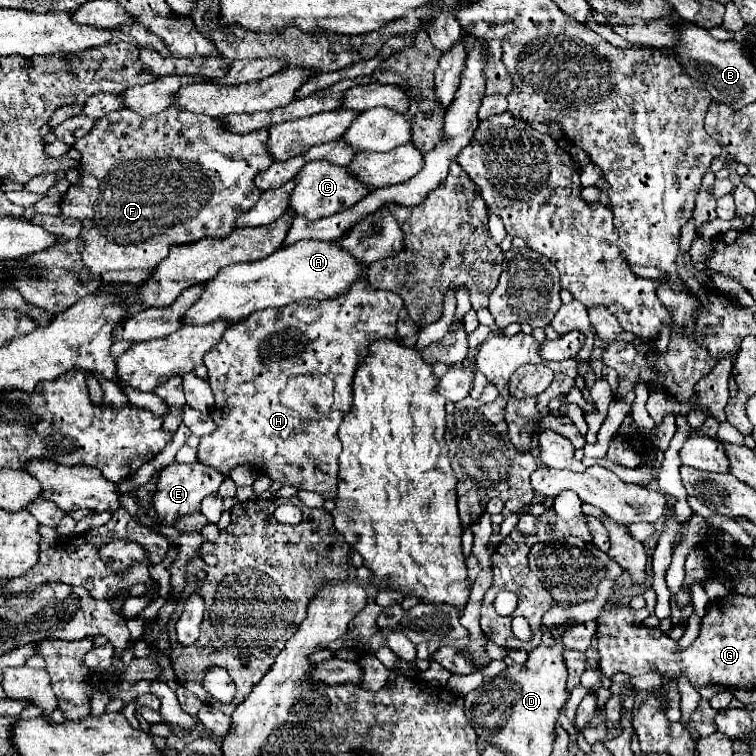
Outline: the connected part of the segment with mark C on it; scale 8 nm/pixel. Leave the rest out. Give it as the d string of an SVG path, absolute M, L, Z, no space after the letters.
M311 161L303 165L301 171L295 175L293 183L295 183L295 189L289 199L289 211L303 215L307 221L317 221L321 217L341 213L343 209L353 207L371 191L365 185L359 185L359 181L355 181L345 167L327 165L327 161Z

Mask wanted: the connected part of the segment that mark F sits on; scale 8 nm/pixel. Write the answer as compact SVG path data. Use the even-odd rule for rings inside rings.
M175 107L161 111L157 117L139 117L131 109L119 109L95 121L93 129L73 145L81 153L79 181L69 185L59 205L65 217L81 219L81 259L85 269L95 275L123 269L153 269L167 257L169 245L191 243L203 237L227 237L235 217L259 201L261 191L255 189L253 179L273 163L263 149L265 141L267 129L245 135L227 133L219 119Z

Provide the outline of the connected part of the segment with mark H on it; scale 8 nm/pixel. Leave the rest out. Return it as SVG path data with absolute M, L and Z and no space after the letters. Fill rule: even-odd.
M363 273L359 281L339 297L291 303L283 309L263 309L251 313L239 321L239 325L233 325L223 333L219 345L209 349L203 359L215 393L211 417L217 429L201 437L197 457L199 463L211 465L223 473L223 483L219 487L221 497L233 497L237 489L229 471L239 465L251 465L279 485L315 491L323 499L337 499L337 457L341 453L337 429L343 415L351 409L353 373L367 355L367 345L373 339L397 335L395 325L401 309L403 299L399 295L373 289Z

